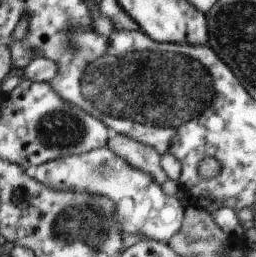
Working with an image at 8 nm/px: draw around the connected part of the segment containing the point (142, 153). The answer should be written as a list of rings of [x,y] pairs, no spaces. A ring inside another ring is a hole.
[[[111,133],[109,142],[107,144],[111,151],[118,158],[122,158],[129,166],[146,172],[152,176],[155,184],[162,184],[167,180],[166,174],[160,168],[160,155],[150,148],[150,146],[144,146],[128,136],[122,136],[122,134]]]

